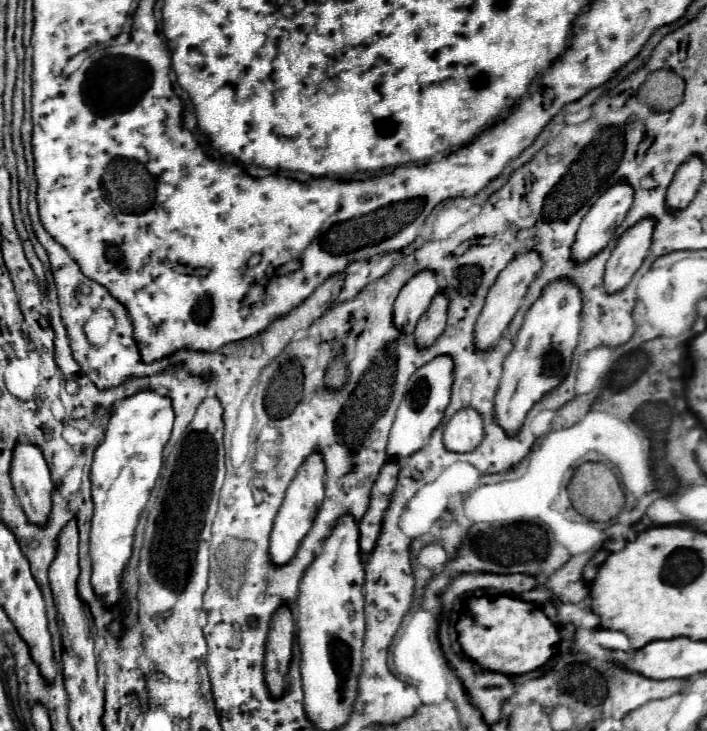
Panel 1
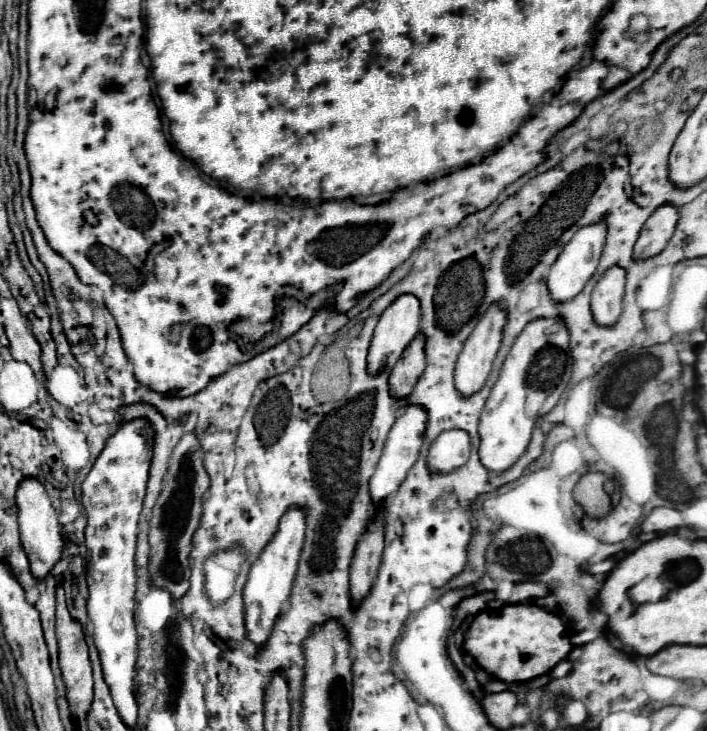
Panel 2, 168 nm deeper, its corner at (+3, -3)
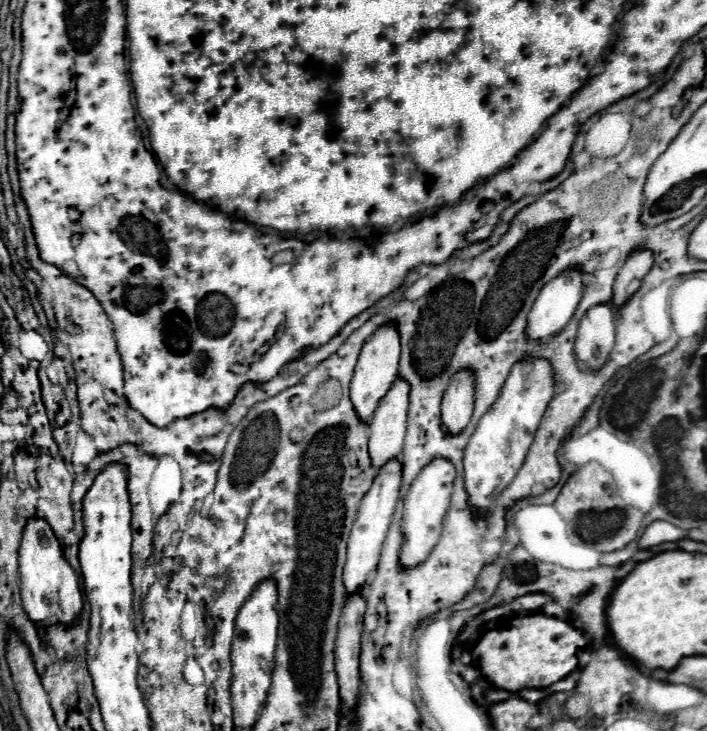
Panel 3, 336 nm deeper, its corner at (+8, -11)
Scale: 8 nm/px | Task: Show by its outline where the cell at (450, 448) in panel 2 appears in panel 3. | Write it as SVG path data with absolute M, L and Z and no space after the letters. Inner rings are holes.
M432 459L432 463L428 463L428 467L424 467L424 471L420 471L420 475L410 485L410 491L404 497L404 519L402 519L404 545L400 551L400 563L404 567L422 563L436 545L442 531L442 519L450 503L454 479L456 469L452 467L450 459Z

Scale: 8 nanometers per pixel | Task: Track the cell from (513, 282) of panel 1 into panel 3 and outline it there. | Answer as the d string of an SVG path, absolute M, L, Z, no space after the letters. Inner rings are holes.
M460 369L452 375L448 389L442 399L442 423L448 427L448 433L458 435L470 421L472 409L474 409L474 395L476 395L476 377L472 369Z

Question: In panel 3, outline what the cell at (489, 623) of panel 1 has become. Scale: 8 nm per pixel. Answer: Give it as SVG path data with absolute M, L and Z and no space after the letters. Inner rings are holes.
M544 613L518 615L506 629L492 629L472 649L482 675L498 689L518 693L520 689L548 687L578 667L578 653L588 645L586 637L566 621Z

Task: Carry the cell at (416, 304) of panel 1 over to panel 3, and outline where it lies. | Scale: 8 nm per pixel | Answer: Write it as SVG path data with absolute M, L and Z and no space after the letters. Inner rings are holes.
M386 323L378 327L372 337L364 343L356 371L350 385L350 399L354 403L354 409L362 419L370 419L374 409L378 407L378 401L386 395L386 391L392 387L396 375L398 375L398 361L400 361L400 333L396 331L396 323Z

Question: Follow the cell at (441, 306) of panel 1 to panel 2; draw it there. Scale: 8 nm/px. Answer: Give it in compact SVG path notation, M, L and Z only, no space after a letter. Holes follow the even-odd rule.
M419 333L413 343L405 349L405 355L397 361L389 373L389 393L395 399L405 399L411 395L417 379L425 369L425 337Z

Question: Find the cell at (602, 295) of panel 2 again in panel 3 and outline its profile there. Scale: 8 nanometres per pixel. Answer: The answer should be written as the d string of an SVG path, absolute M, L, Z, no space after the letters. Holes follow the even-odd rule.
M610 301L598 303L586 311L576 337L576 357L590 369L600 369L614 347L616 309Z

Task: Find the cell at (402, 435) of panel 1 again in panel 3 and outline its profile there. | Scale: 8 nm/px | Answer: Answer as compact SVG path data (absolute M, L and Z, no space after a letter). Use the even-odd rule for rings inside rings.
M390 459L388 463L384 463L384 467L380 467L380 471L376 473L372 481L372 487L368 489L368 493L364 495L360 503L358 517L354 521L354 527L348 539L348 557L346 557L346 567L344 567L344 585L348 593L354 593L358 587L364 587L370 571L376 569L378 565L380 549L388 533L396 501L400 499L400 485L402 485L402 463L400 459Z

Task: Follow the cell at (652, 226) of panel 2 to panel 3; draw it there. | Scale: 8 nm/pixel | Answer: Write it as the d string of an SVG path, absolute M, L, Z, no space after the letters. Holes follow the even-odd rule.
M636 249L628 255L622 269L618 271L618 277L614 281L614 297L612 303L618 307L622 305L638 287L642 277L652 269L652 251Z

